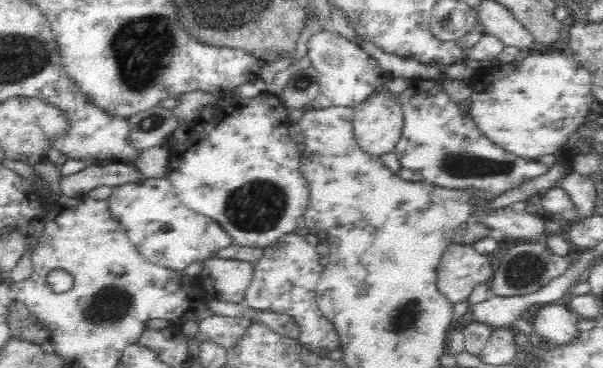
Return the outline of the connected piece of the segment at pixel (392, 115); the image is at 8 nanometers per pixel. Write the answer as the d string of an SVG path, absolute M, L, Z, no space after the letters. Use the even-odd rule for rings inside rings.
M383 88L353 108L352 129L355 142L359 150L365 154L381 157L394 152L395 146L401 138L404 123L398 97L397 94L390 94Z

